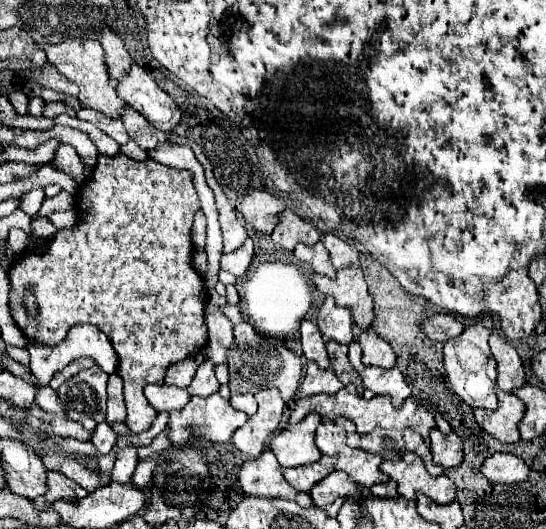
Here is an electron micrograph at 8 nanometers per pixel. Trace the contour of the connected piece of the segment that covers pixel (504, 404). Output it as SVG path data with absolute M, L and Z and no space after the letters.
M499 391L499 407L495 411L487 409L473 409L479 427L483 427L489 435L499 439L501 443L515 443L519 441L517 423L523 417L523 401L519 401L513 393Z

